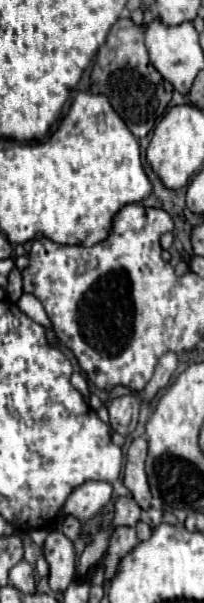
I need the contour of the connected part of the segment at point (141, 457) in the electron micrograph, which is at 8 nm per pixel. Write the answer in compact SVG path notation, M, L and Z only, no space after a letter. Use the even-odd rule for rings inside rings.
M145 437L133 439L133 443L127 451L123 481L125 481L125 487L131 491L133 499L139 503L141 509L151 507L151 491L149 491L149 483L147 483L147 475L145 475L145 459L147 459Z

